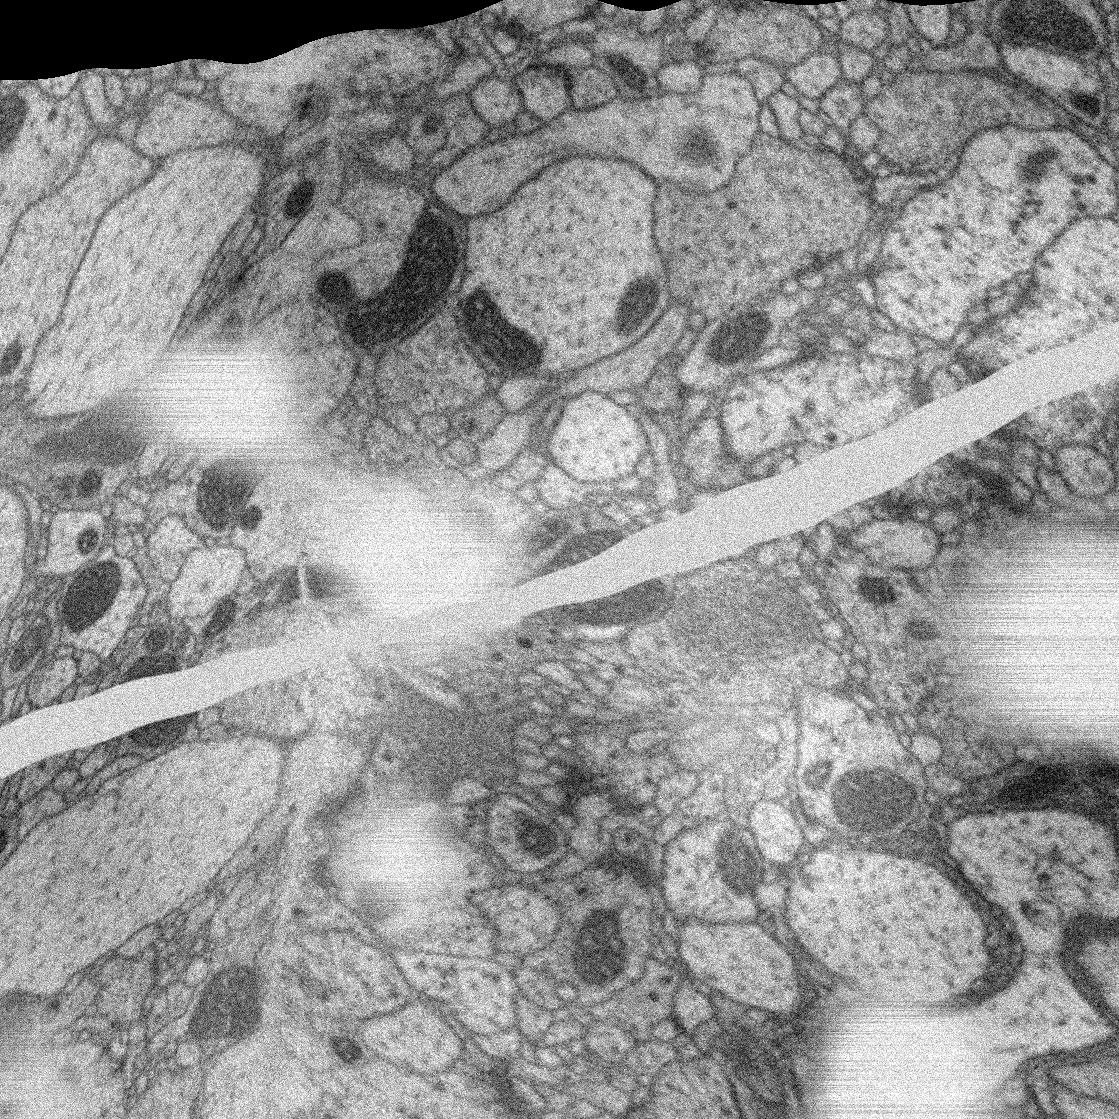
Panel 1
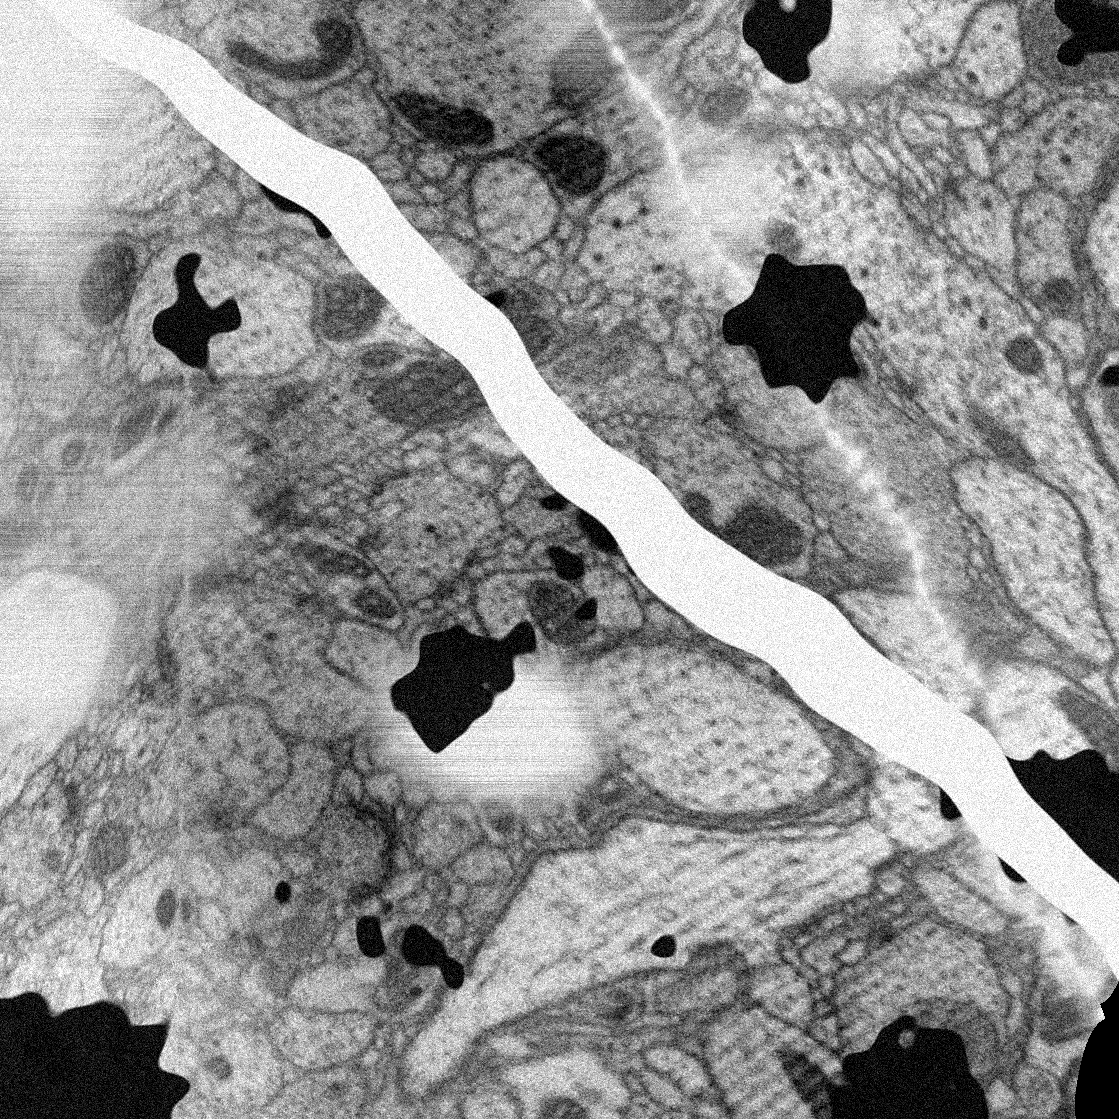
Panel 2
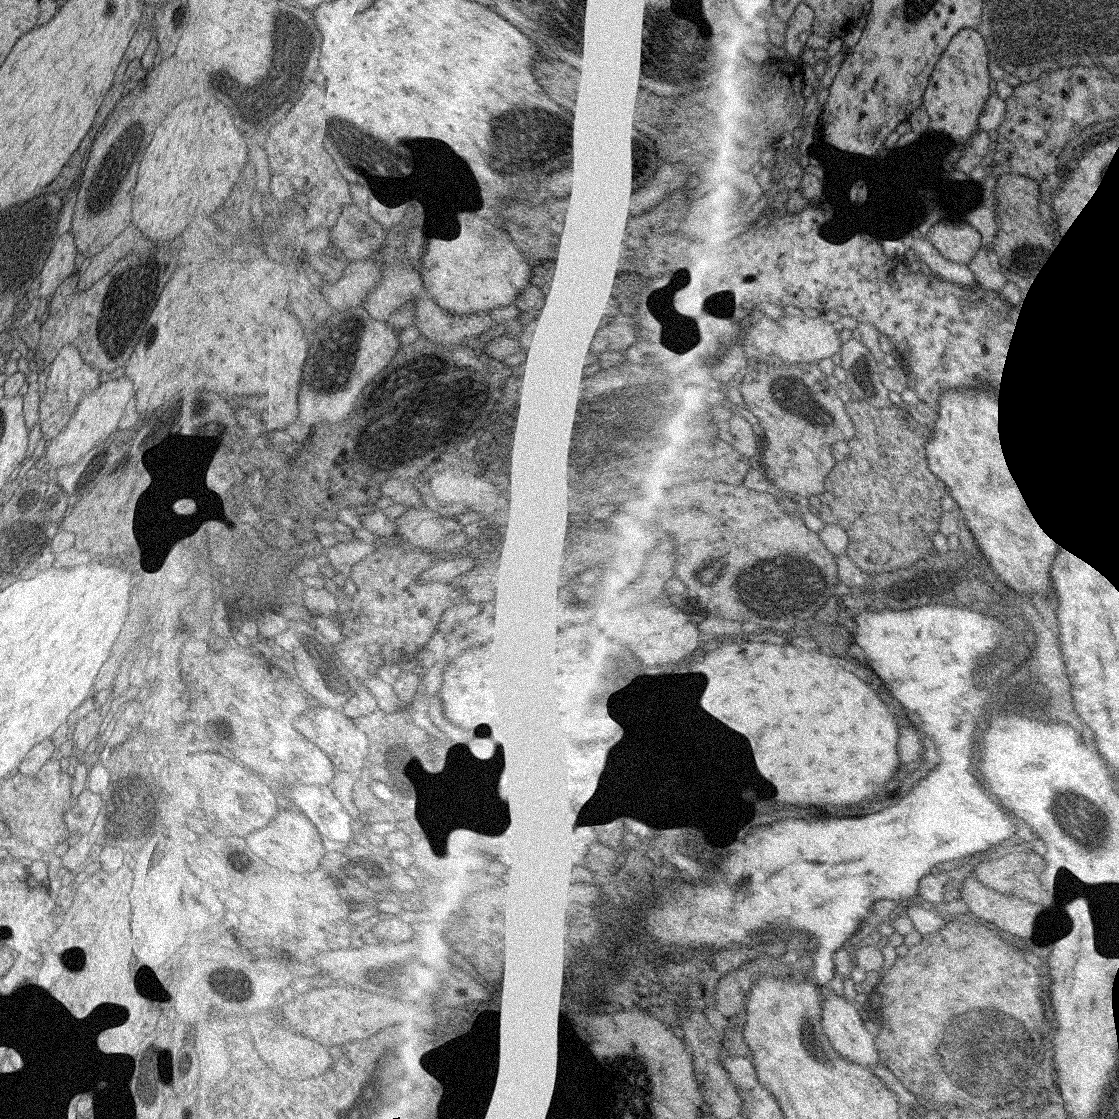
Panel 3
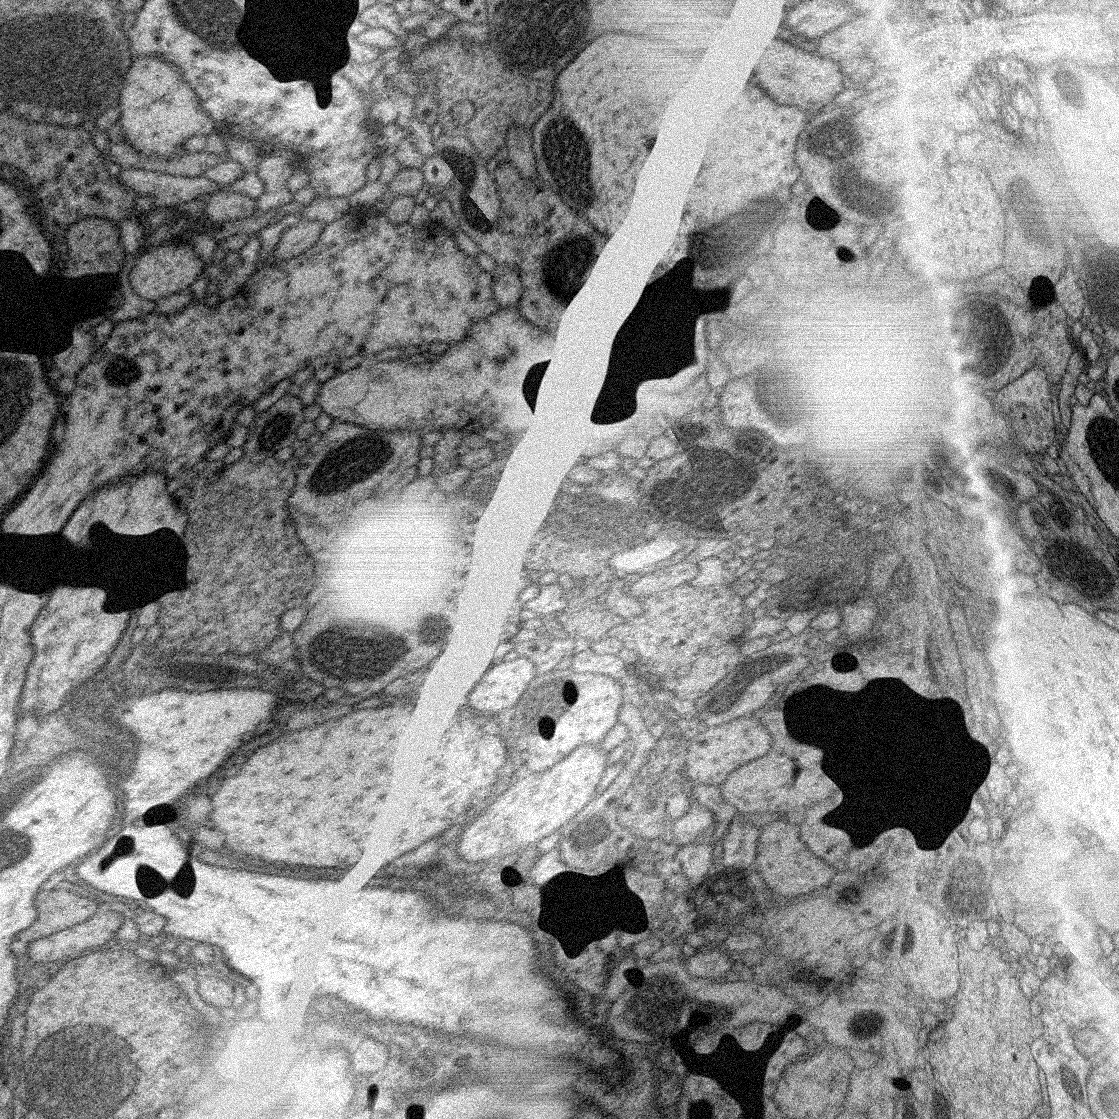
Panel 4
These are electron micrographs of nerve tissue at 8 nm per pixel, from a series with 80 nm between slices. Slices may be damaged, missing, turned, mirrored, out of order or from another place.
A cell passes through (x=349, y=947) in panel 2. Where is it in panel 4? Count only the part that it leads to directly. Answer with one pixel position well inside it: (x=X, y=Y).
(x=717, y=964)

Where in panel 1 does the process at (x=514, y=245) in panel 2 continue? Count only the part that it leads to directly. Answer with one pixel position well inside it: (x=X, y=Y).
(x=593, y=440)

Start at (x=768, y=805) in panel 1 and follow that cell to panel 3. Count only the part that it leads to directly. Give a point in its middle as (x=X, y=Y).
(x=662, y=632)

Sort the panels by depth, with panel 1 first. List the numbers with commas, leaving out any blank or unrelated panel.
1, 3, 4, 2

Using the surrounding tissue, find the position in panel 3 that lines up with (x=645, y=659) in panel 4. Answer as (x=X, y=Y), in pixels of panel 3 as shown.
(x=407, y=630)

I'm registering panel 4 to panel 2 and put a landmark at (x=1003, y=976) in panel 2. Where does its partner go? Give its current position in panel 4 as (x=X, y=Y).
(x=42, y=997)

